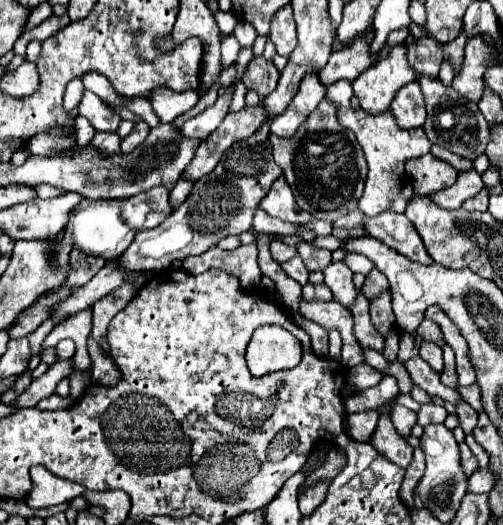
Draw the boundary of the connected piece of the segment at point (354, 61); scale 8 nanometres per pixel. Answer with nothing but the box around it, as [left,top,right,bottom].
[319,36,379,86]

